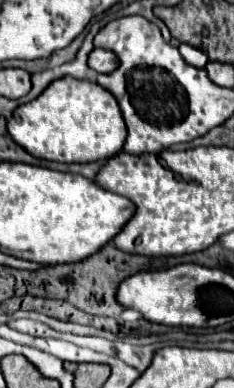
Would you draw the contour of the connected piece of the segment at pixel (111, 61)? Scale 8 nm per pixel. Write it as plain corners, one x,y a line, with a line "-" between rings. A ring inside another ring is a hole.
94,48
88,56
88,66
92,70
96,70
98,74
108,74
108,72
114,72
118,68
118,58
110,50

